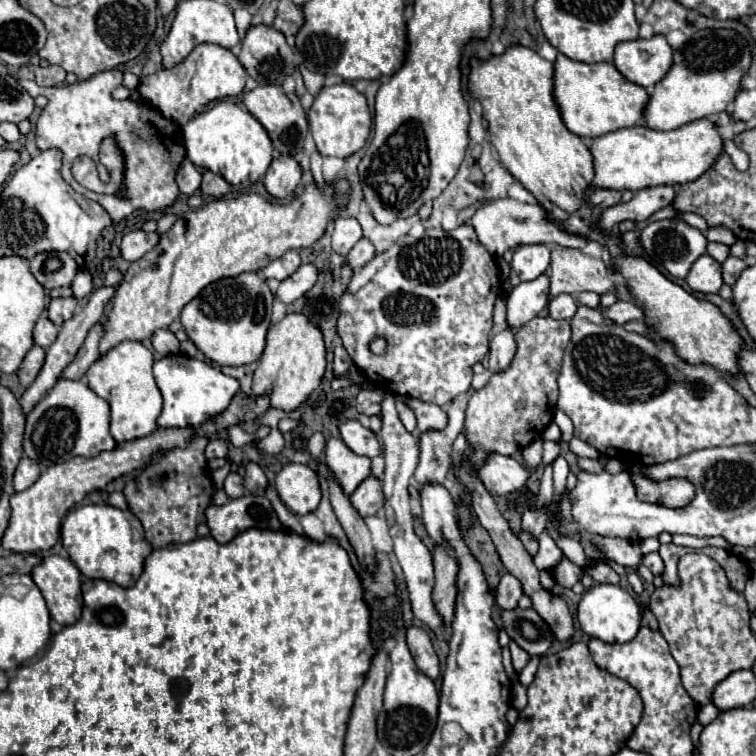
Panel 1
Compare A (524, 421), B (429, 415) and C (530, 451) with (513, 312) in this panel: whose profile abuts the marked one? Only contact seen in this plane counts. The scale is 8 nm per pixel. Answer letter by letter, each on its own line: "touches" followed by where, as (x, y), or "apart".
A: touches (528, 322)
B: apart
C: apart

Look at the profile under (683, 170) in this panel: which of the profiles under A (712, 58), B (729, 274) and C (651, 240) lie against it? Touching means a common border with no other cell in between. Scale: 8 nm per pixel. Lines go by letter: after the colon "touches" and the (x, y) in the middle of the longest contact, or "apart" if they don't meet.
A: touches (676, 127)
B: apart
C: apart

